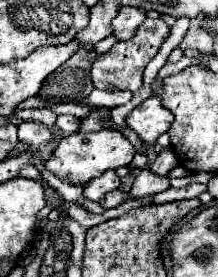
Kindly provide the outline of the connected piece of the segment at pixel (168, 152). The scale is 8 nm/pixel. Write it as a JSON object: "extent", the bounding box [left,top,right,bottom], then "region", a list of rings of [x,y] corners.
{"extent":[148,148,178,177],"region":[[[164,148],[148,169],[157,175],[168,177],[167,175],[176,164],[178,164],[176,154],[170,148]]]}

